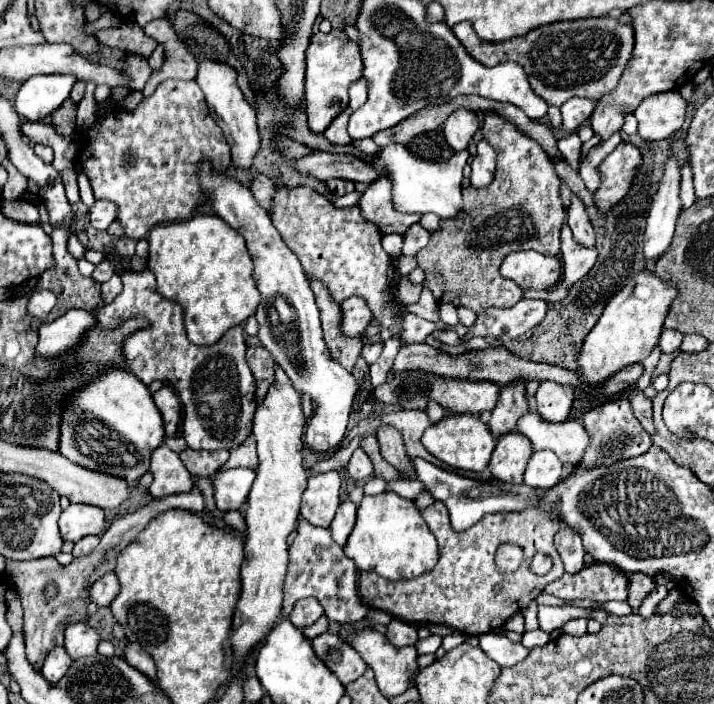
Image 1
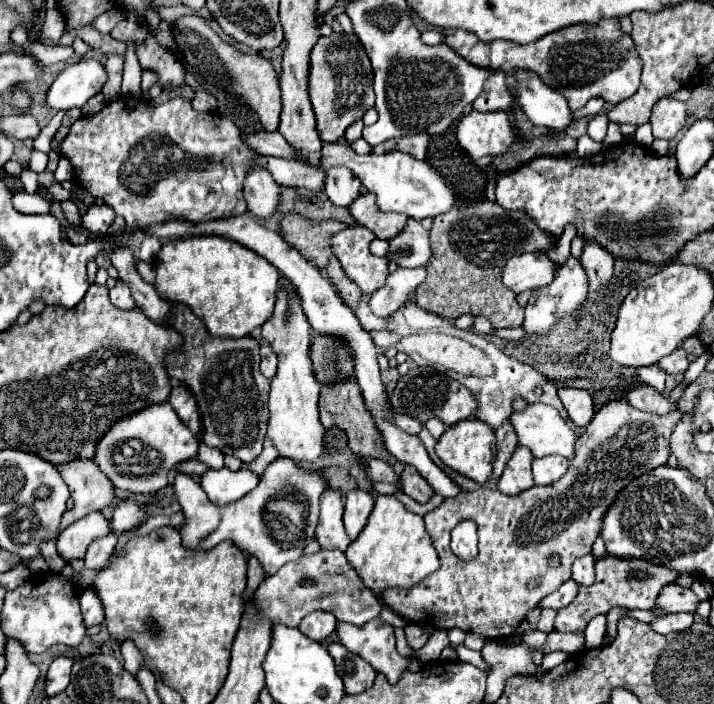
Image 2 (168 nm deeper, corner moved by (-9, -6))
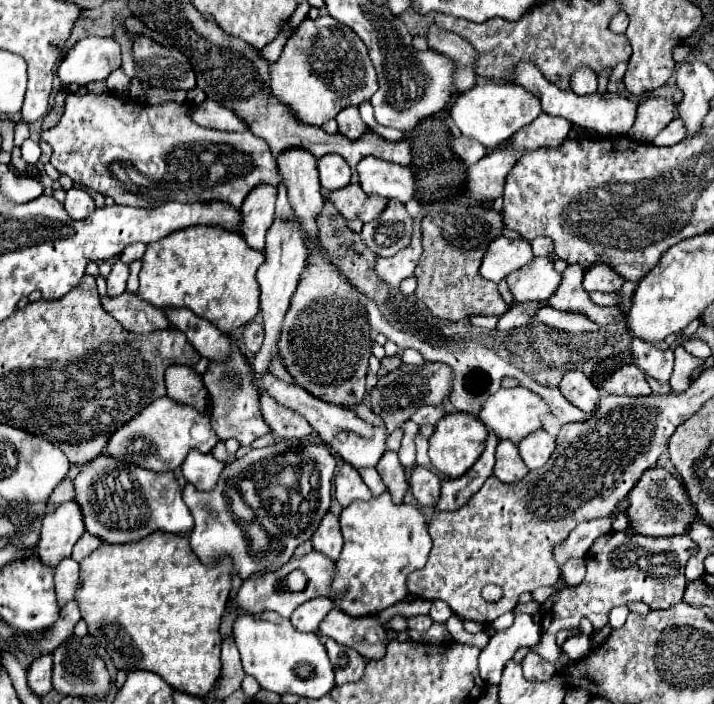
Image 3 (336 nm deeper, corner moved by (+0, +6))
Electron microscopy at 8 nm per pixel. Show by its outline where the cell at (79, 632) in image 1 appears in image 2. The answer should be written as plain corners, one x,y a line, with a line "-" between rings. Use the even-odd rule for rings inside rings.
35,574
23,586
5,594
1,628
9,638
19,640
29,654
43,654
55,644
77,646
85,638
85,624
79,612
79,594
65,576

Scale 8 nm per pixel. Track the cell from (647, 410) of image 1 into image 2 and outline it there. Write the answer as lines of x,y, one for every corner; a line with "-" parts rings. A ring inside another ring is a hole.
639,384
639,388
631,388
627,392
627,402
633,408
651,410
651,412
657,412
657,414
665,414
665,412
671,410
667,398
661,396
655,388
651,388
647,384

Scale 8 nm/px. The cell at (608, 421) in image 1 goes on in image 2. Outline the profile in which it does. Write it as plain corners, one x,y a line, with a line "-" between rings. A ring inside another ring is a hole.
625,400
607,402
589,422
585,432
577,438
575,444
575,458
569,464
565,476
547,486
533,486
517,496
507,496
499,488
479,488
473,492
461,492
455,498
445,498
445,502
425,516
427,532
433,540
435,550
439,552
441,568
421,580
417,586
409,590
389,588
381,600
399,616
407,618
409,622
423,624
429,628
461,628
463,632
475,632
489,640
511,636
519,624
525,620
525,614
535,608
547,594
555,592
565,580
571,578
571,564
575,558
591,554
591,546
599,536
601,516
609,510
609,504
617,500
617,492
621,492
635,476
643,472
651,472
653,468
665,466
671,448
669,438
677,420
681,420
683,410
671,410
669,414
651,414
643,410
635,410
-
461,520
473,520
479,532
479,554
473,560
459,560
451,552
451,530
-
551,556
559,556
559,564
551,566
-
533,576
541,576
543,582
539,588
529,590
527,582

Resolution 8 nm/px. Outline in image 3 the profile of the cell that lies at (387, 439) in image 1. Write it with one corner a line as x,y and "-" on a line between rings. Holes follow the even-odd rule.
414,466
410,478
408,478
408,486
414,494
414,498
422,504
422,506
430,506
436,502
436,496
440,496
440,478
426,470
424,466

